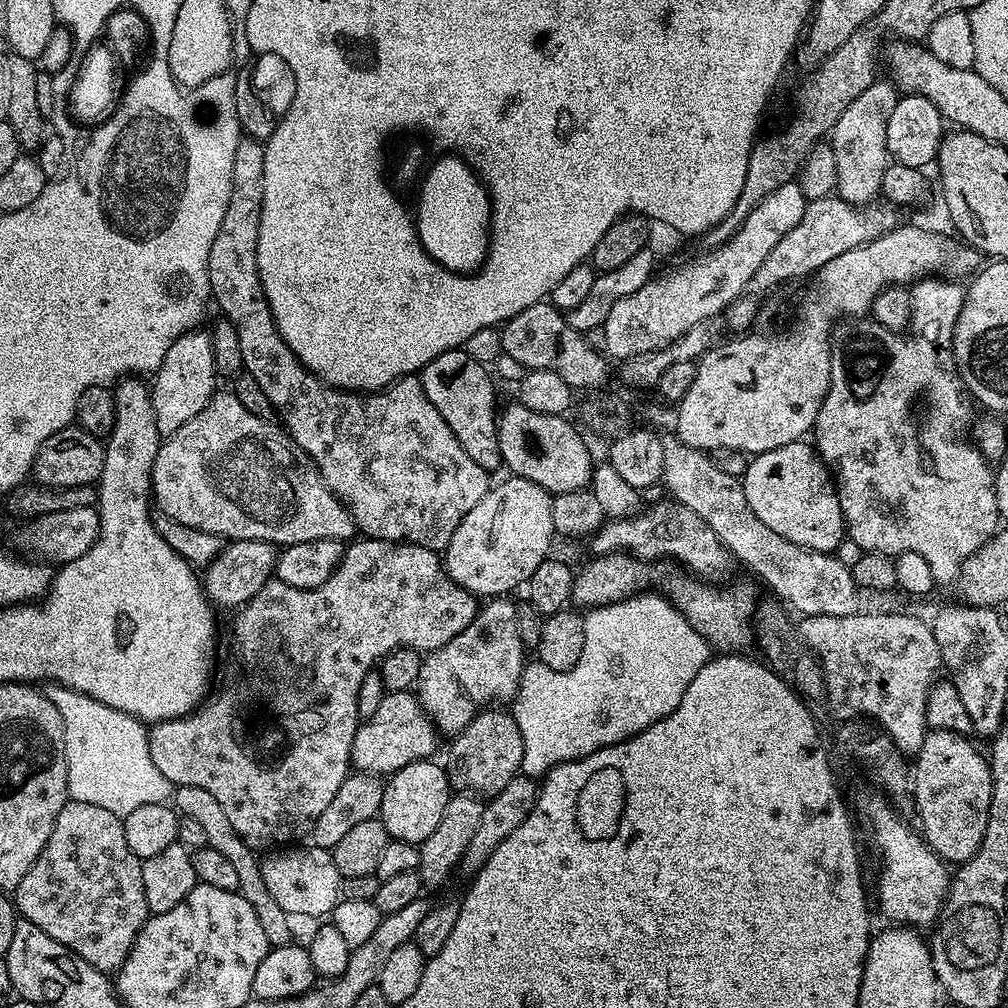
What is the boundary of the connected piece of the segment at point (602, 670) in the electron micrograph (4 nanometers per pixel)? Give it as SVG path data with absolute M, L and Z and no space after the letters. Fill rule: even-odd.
M652 590L591 609L584 616L584 625L586 643L582 645L578 666L565 672L555 672L539 662L525 663L520 688L510 704L518 730L522 730L524 749L520 772L523 775L543 777L554 766L580 760L600 748L637 736L654 722L669 716L680 705L686 686L694 682L694 674L698 674L698 670L702 670L710 659L710 645L702 634L667 596Z

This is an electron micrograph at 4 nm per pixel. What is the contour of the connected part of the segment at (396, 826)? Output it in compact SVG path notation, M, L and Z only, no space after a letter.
M432 758L419 760L410 766L402 766L402 770L387 777L378 818L382 826L386 826L391 839L419 846L426 838L430 838L430 834L434 834L438 822L442 822L442 814L448 805L450 785L447 771L441 765L439 768L436 762Z

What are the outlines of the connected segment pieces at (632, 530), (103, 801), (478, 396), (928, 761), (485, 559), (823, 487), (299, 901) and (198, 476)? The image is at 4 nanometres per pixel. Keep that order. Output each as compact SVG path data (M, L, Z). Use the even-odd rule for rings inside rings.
M671 498L663 499L653 508L645 507L635 516L623 516L621 520L609 519L591 536L591 551L597 556L627 552L629 556L645 562L671 558L701 580L720 582L728 578L723 576L731 574L734 557L718 538L718 534L714 534L714 530L710 530L710 526L706 526L706 522L702 522L702 518L698 518L690 506L682 506Z
M52 686L46 694L58 706L58 714L62 714L71 799L102 806L102 810L110 810L121 818L128 816L130 810L138 810L138 806L163 804L173 799L172 781L160 773L150 756L145 721L135 720L130 714L114 710L72 688Z
M455 348L446 354L438 354L420 373L419 378L426 390L426 398L434 402L438 414L446 418L450 430L458 442L488 473L495 473L501 467L498 446L498 404L496 408L496 388L488 377L489 369L479 364L470 354Z
M929 730L924 736L922 746L914 754L916 769L913 772L911 769L910 772L910 788L912 784L922 835L937 856L952 866L964 864L982 846L992 797L992 765L989 757L985 753L983 756L970 741L968 736L960 736L950 730Z
M509 475L508 480L504 480L500 485L493 487L482 498L482 502L478 502L478 506L474 506L474 510L470 510L470 514L466 514L466 518L462 518L462 522L458 526L458 530L454 530L454 538L450 538L448 547L442 552L442 567L448 573L448 577L460 584L467 591L477 598L500 598L505 594L512 594L516 587L527 585L530 574L534 574L534 570L538 570L538 566L542 566L542 562L549 559L550 552L548 547L554 541L554 514L552 513L552 497L553 493L547 492L542 486L538 486L534 482L527 480L525 476Z
M803 439L795 440L792 444L778 446L778 450L766 450L755 453L748 464L748 469L742 475L746 502L750 502L750 510L774 530L774 534L782 534L790 542L798 546L806 546L810 550L835 553L836 547L846 539L844 515L840 499L836 493L834 477L828 471L828 465L820 459L815 447Z
M288 846L283 850L273 851L259 861L262 879L270 890L271 897L278 906L292 918L297 916L327 917L341 899L340 881L342 877L334 866L331 851L326 848L307 846Z
M223 390L213 392L210 402L204 407L202 414L194 414L194 418L190 422L186 422L186 426L182 426L182 430L178 430L161 443L158 454L154 458L152 496L154 497L155 507L157 509L160 507L167 519L174 521L176 524L181 524L184 528L193 528L195 532L208 532L211 536L221 537L228 542L234 540L265 540L267 544L275 544L277 546L301 544L311 540L348 542L358 532L356 521L352 519L343 502L328 489L326 482L320 476L320 472L311 458L288 437L287 432L284 431L279 423L273 422L271 419L264 420L246 410L246 407L237 398L235 391L232 390L228 390L228 392L223 392Z

